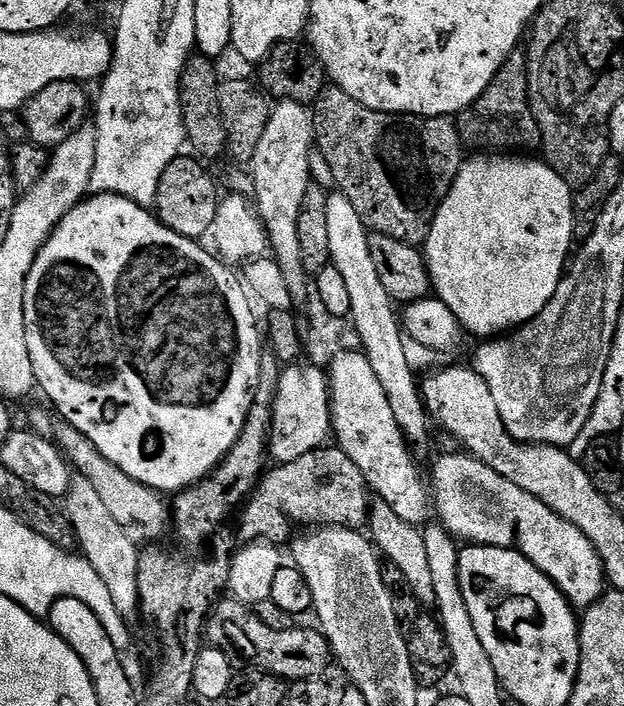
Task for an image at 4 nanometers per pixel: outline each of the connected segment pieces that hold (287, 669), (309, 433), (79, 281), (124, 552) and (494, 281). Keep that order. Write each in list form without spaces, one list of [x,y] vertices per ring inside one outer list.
[[[224,598],[217,603],[208,618],[206,640],[211,647],[222,650],[237,665],[244,664],[240,666],[258,672],[269,672],[271,676],[279,676],[281,680],[291,682],[327,673],[328,660],[330,664],[328,639],[323,632],[312,628],[297,626],[292,630],[270,630],[249,605]]]
[[[297,362],[285,367],[276,387],[274,410],[272,411],[272,433],[268,439],[268,454],[276,464],[294,462],[310,450],[325,447],[324,440],[333,435],[332,398],[328,391],[325,369],[303,368]]]
[[[102,192],[89,195],[75,204],[62,218],[62,222],[58,222],[42,246],[34,266],[30,266],[30,274],[26,278],[26,346],[30,350],[30,362],[34,366],[39,391],[44,391],[49,402],[60,411],[59,419],[63,423],[74,426],[74,430],[86,434],[86,438],[98,446],[98,454],[102,454],[102,458],[114,462],[122,474],[130,474],[130,478],[161,494],[175,494],[183,488],[189,488],[220,465],[230,446],[234,446],[238,434],[242,434],[242,426],[258,386],[262,328],[256,325],[249,289],[219,255],[211,251],[208,253],[202,245],[189,236],[170,230],[160,221],[159,216],[138,206],[130,198],[113,192]]]
[[[79,474],[73,475],[72,484],[68,488],[68,495],[63,501],[62,507],[68,513],[68,520],[76,531],[76,542],[79,551],[85,560],[98,570],[98,578],[106,582],[106,590],[110,590],[110,598],[114,598],[114,606],[118,606],[118,614],[122,614],[125,620],[132,622],[137,619],[140,610],[138,598],[138,558],[140,548],[126,533],[122,526],[114,522],[102,502],[102,497],[94,491],[94,486],[86,482],[86,478]]]
[[[476,154],[473,157],[473,160],[472,157],[465,159],[460,165],[460,173],[454,178],[446,198],[436,210],[432,229],[427,242],[422,246],[422,251],[424,259],[428,261],[428,277],[432,279],[432,292],[435,299],[441,300],[451,310],[467,335],[469,332],[472,336],[480,336],[479,338],[495,338],[513,328],[519,328],[521,324],[530,322],[542,311],[546,302],[554,298],[574,248],[572,227],[576,224],[577,213],[574,211],[573,189],[569,188],[568,183],[549,164],[545,164],[543,159],[528,160],[532,158],[517,158],[512,154]]]

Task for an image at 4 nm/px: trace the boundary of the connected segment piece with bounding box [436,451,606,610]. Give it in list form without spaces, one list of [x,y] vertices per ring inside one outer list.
[[[460,452],[436,460],[436,512],[445,530],[469,545],[485,544],[521,552],[556,583],[573,609],[583,610],[600,599],[606,591],[606,577],[590,538],[566,518],[554,514],[544,502],[538,502],[534,494],[526,494],[522,486],[514,486],[514,482],[490,470],[475,456]]]

